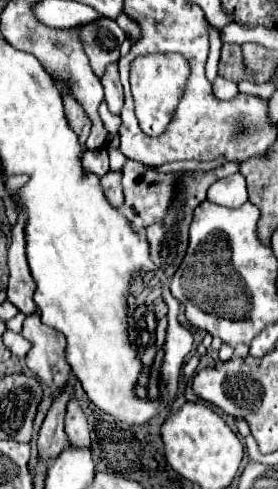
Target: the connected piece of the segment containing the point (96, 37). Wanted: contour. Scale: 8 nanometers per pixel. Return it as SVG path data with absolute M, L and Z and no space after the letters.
M101 17L93 23L81 25L79 29L79 37L85 55L89 57L91 69L101 77L109 63L119 61L119 45L125 41L125 33L109 17Z

